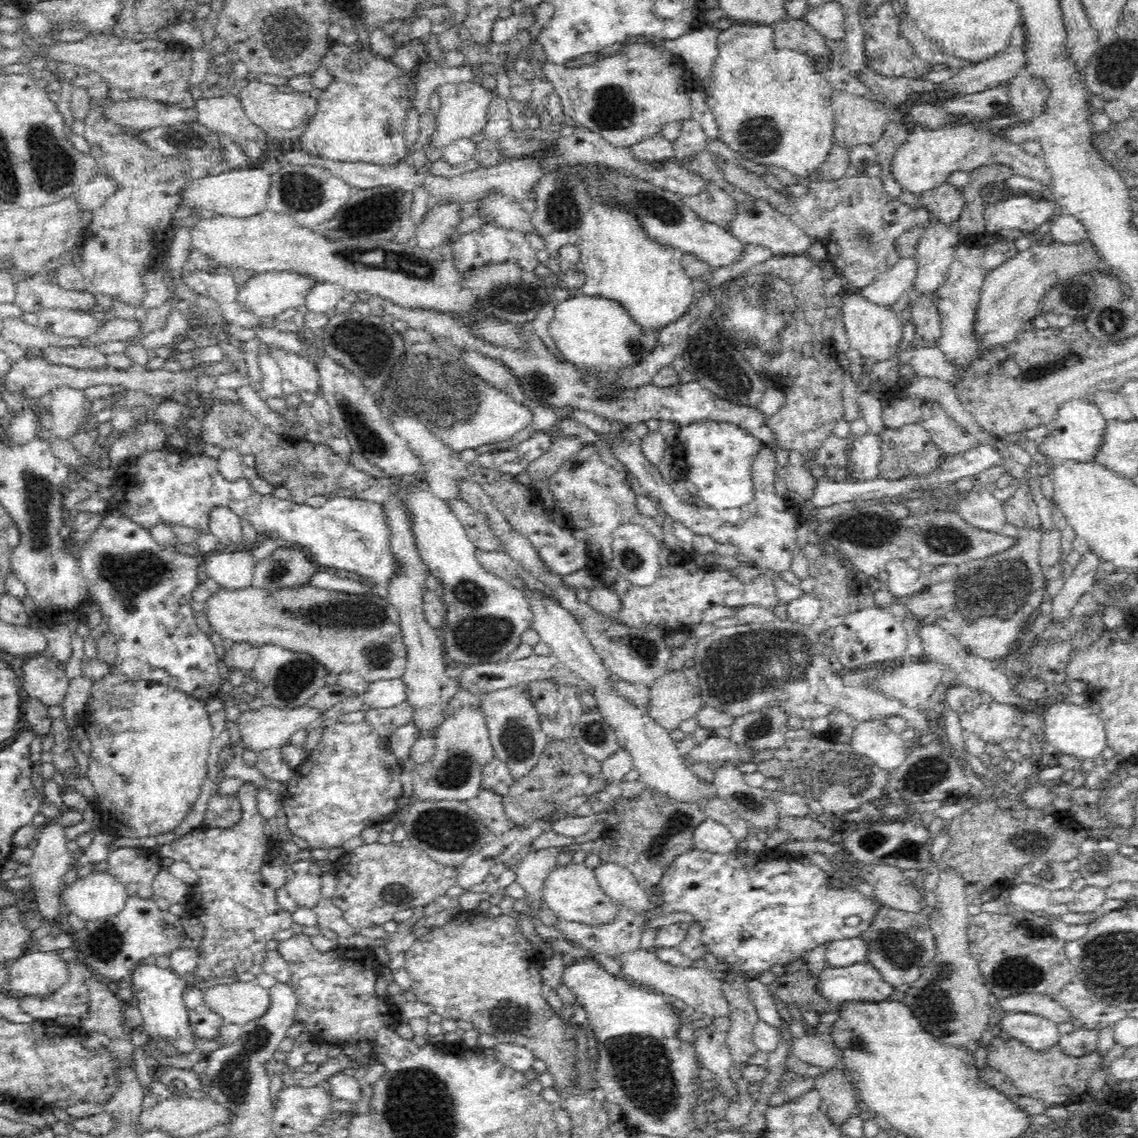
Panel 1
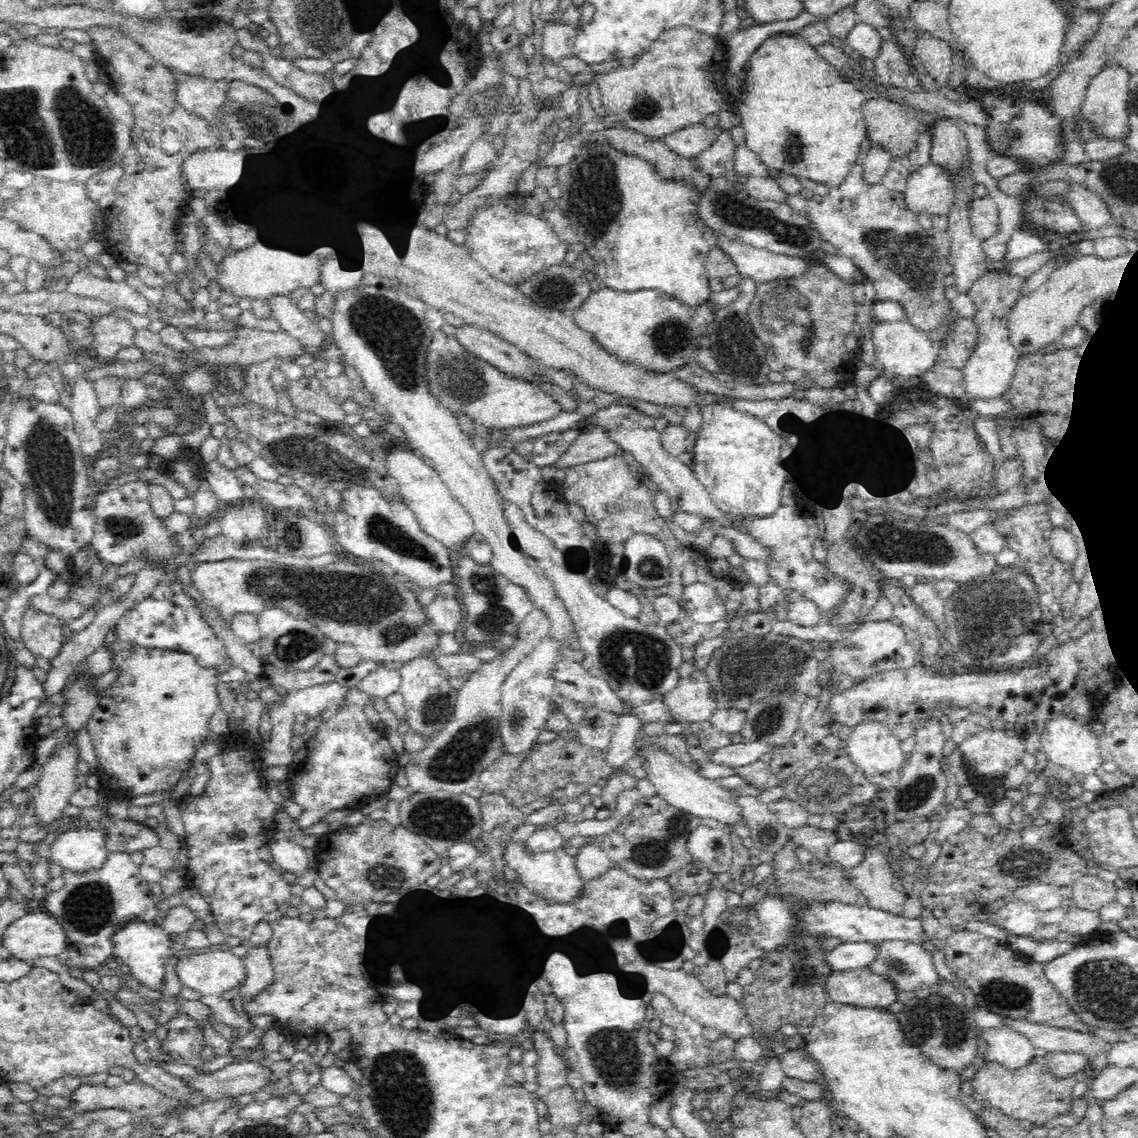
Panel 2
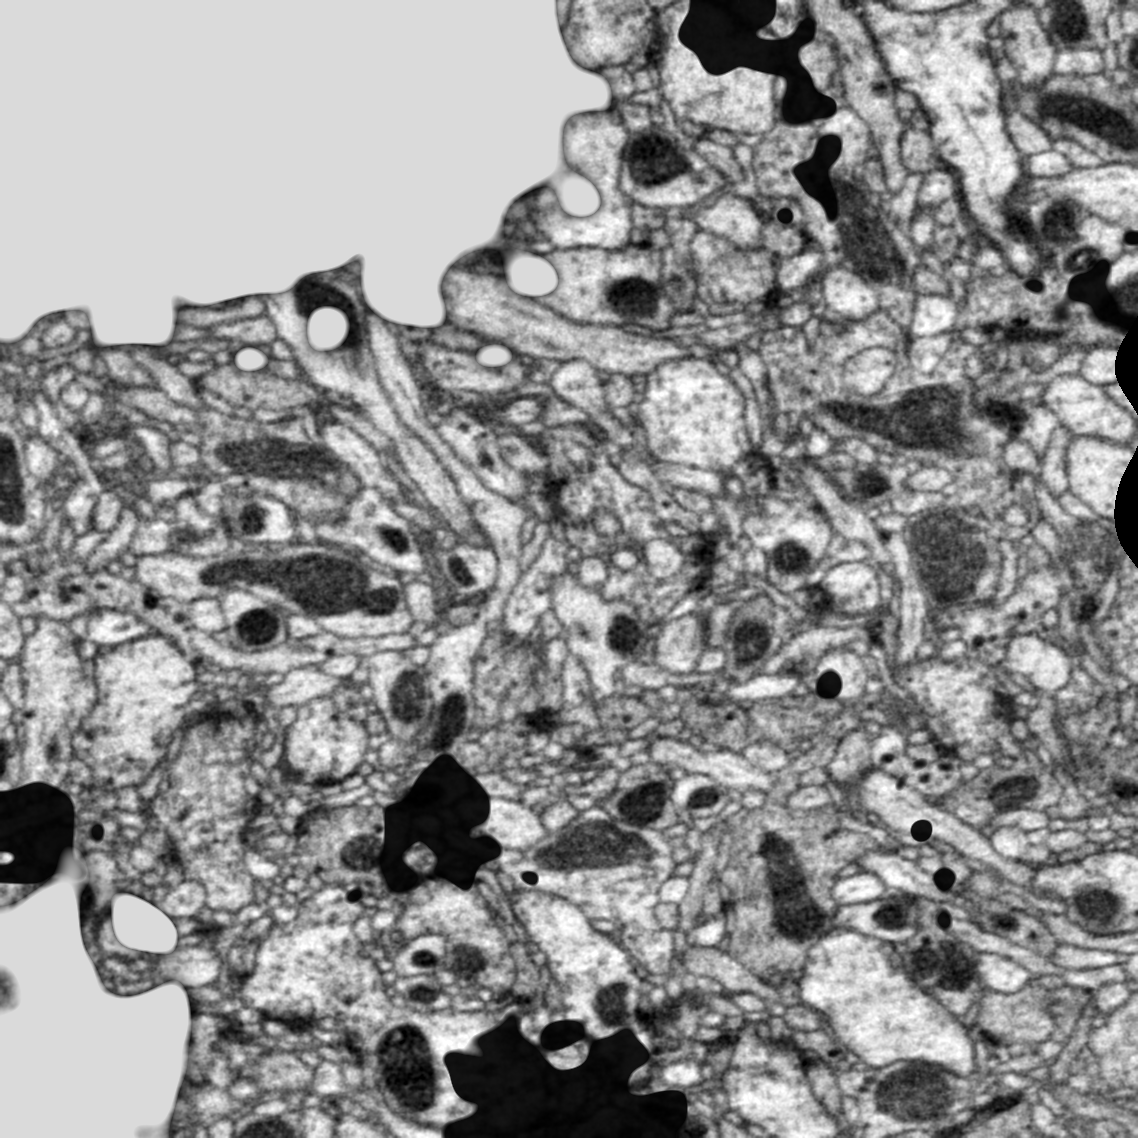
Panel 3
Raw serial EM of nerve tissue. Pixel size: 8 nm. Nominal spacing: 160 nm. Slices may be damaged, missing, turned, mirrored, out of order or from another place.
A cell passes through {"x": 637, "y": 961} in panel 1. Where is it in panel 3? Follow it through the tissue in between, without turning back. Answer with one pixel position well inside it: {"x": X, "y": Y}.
{"x": 700, "y": 960}

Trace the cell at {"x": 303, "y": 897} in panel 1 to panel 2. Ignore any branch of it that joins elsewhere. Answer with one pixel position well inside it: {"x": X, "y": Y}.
{"x": 290, "y": 857}

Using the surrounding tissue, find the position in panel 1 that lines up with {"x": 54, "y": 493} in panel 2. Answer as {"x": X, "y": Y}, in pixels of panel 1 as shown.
{"x": 41, "y": 525}

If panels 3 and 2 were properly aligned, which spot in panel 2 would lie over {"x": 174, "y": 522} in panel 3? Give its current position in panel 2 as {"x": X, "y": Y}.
{"x": 217, "y": 524}

